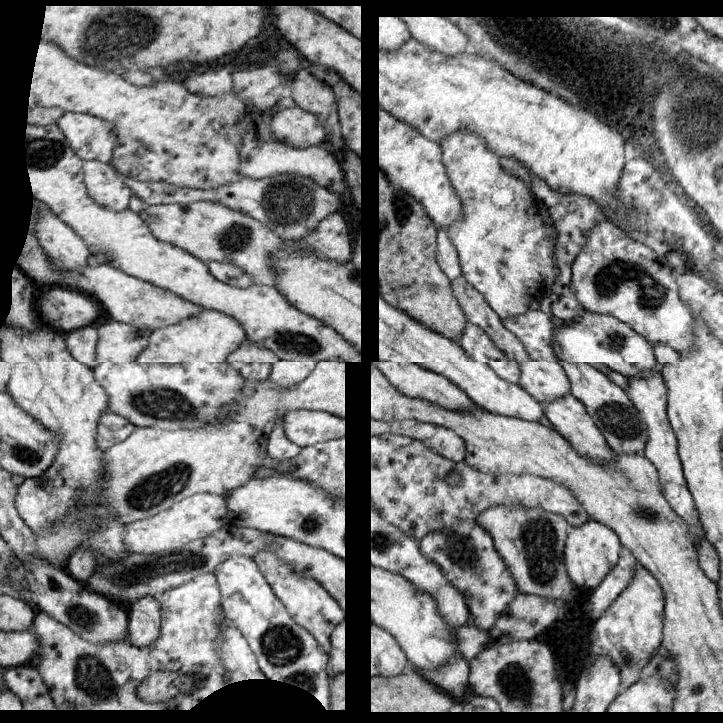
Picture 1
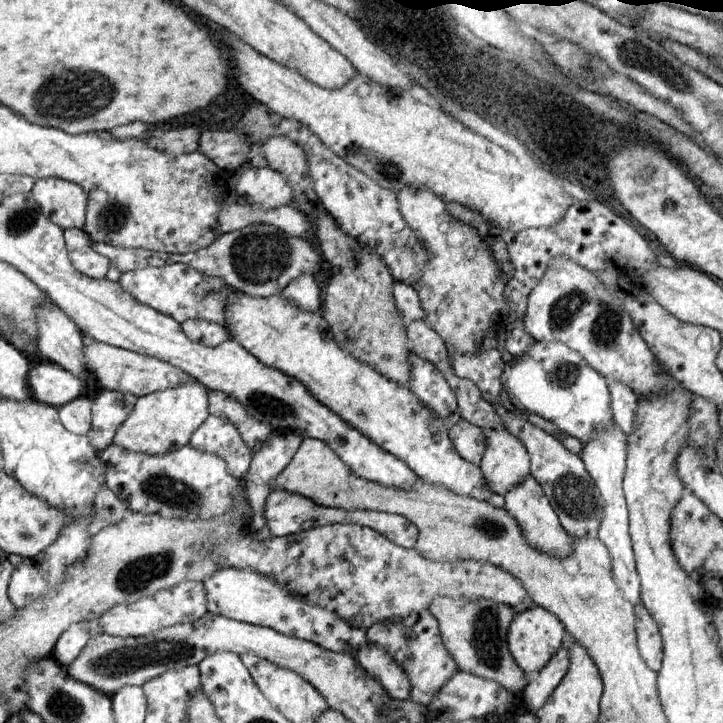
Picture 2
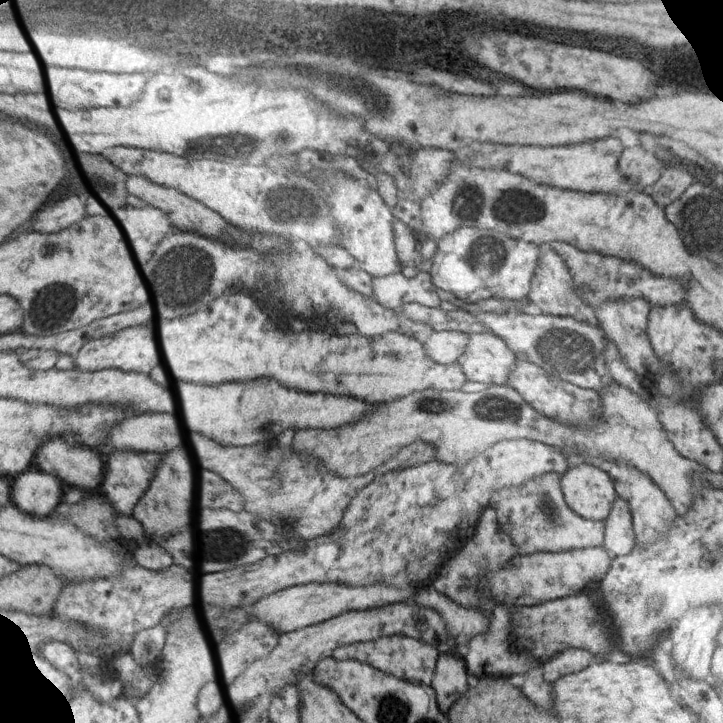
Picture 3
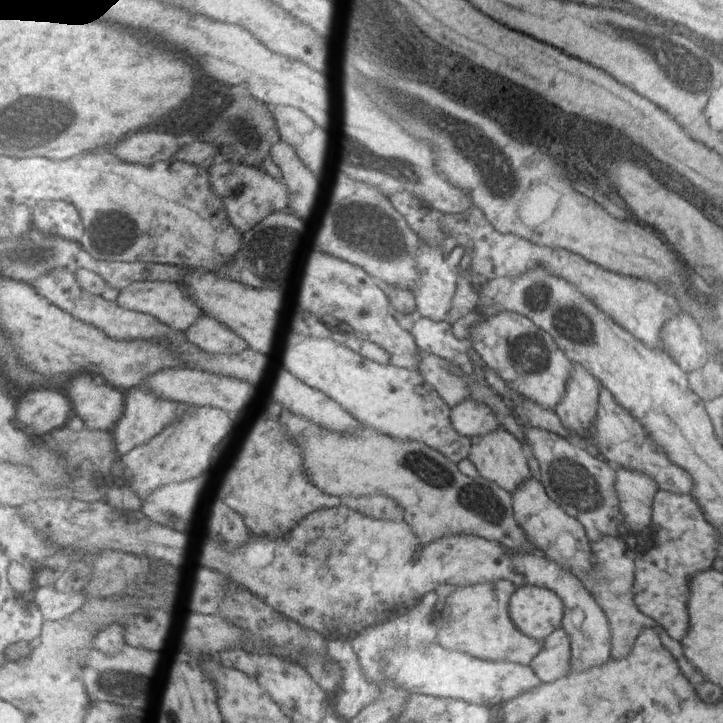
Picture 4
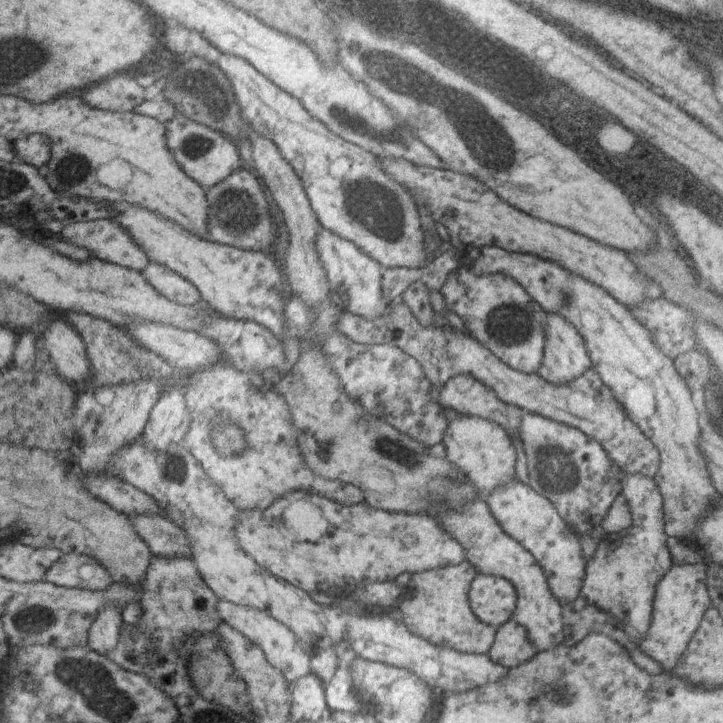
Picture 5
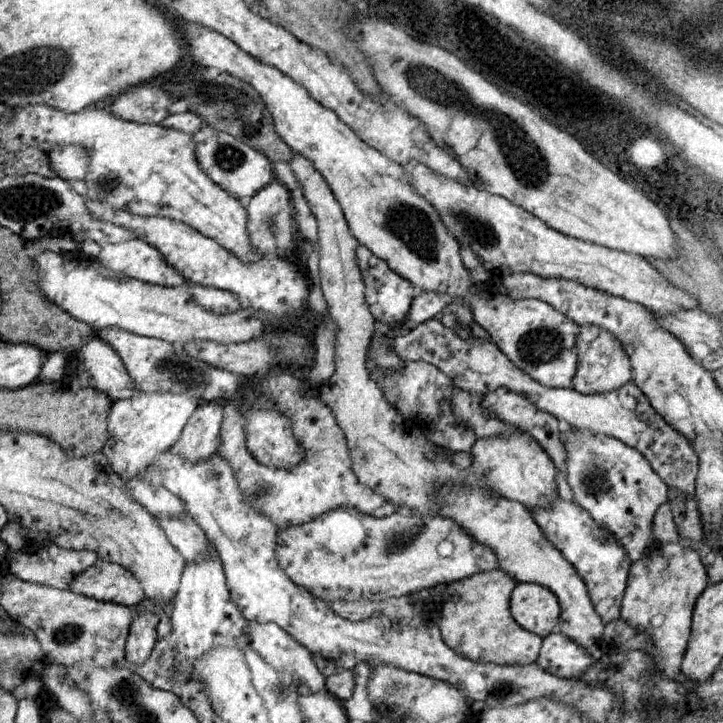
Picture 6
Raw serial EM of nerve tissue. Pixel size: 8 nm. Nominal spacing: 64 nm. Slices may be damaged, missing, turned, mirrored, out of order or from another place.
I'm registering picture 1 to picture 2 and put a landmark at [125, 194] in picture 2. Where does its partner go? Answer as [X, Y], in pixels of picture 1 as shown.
[152, 132]

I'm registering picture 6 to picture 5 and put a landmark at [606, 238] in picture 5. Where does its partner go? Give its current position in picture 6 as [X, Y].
[643, 254]

